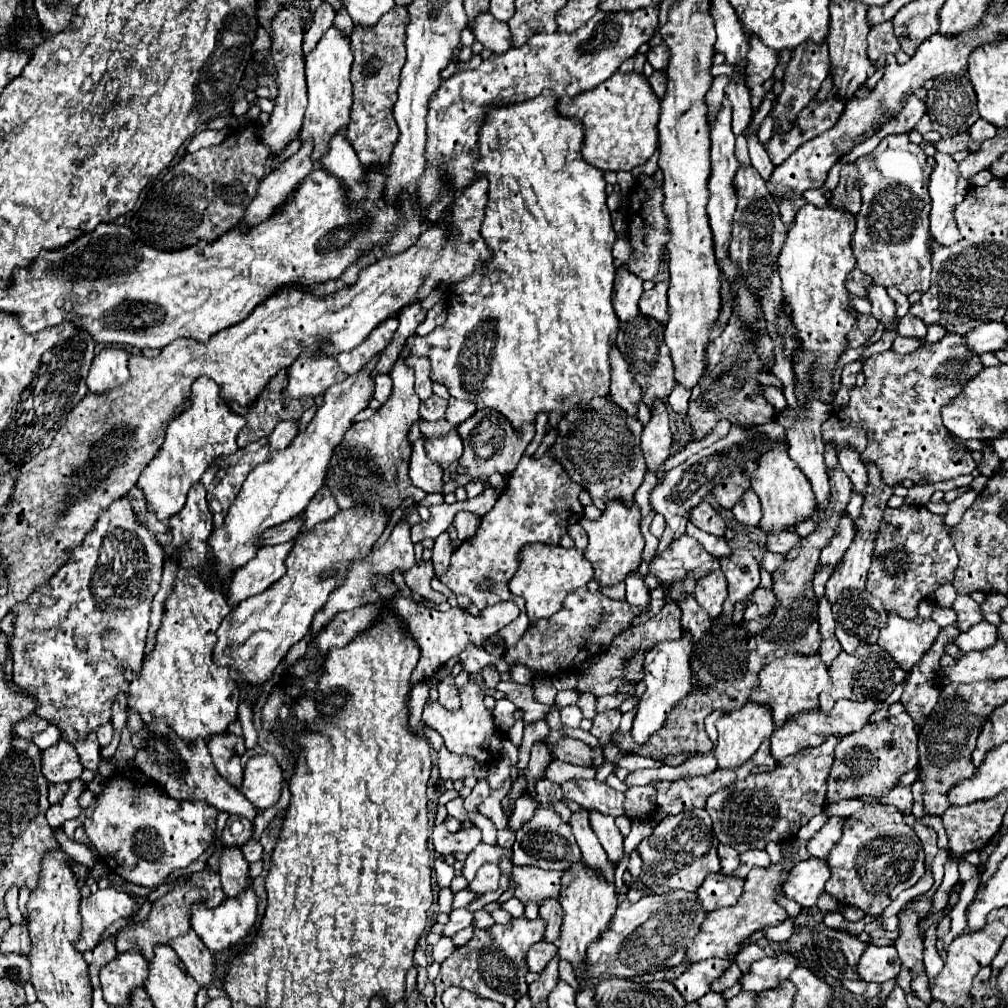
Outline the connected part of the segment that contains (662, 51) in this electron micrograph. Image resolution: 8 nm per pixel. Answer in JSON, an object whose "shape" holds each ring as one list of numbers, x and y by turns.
{"shape":[[660,43,656,47,650,47,646,57,648,57,648,63,654,69,666,69,668,67,668,59,670,59,670,51,668,51,668,47,664,43]]}

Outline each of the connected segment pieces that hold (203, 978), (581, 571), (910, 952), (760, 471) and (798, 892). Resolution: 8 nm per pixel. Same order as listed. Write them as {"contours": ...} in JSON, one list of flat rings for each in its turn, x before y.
{"contours":[[[190,931,186,935,170,939,170,947,182,959,182,963,186,965,188,973,196,979,196,983,208,989,214,973,214,959,208,947,202,943,202,939,198,939,198,935]],[[534,543,528,547,522,547,520,555,520,565,514,577,510,579,508,587,514,595,520,595,526,599,526,609,528,609,528,619,530,625,536,623,542,617,550,617,556,611,560,611,564,597,578,589,580,585,586,585,594,577,594,569,590,563,584,559,582,551,572,547,564,549,562,545,544,545,544,543]],[[902,907,900,913,898,913,898,921,900,921,898,923,900,935,894,943,894,947,900,955,900,961,908,969,912,969,912,975,918,975,924,969,924,961,922,961,924,947,922,947,922,939,920,939,920,933,918,933,920,917,910,907]],[[776,441,776,447,766,451,758,461,758,467,750,475,752,491,760,497,762,521,760,527,768,535,772,531,794,531,794,525,802,523,816,509,814,491,810,491,810,481,798,469,798,465,788,457,788,447,784,441]],[[806,859,792,867,782,891,784,897,796,901,802,907,814,907,816,899,824,893,824,885,830,879,830,869,822,859]]]}

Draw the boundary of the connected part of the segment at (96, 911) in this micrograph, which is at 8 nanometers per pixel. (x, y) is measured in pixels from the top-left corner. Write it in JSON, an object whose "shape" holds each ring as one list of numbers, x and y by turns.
{"shape":[[114,887,98,889,96,893,82,899,82,931,80,939,74,943,78,951,90,951,96,947,102,931,118,921,128,919,136,911,136,901]]}

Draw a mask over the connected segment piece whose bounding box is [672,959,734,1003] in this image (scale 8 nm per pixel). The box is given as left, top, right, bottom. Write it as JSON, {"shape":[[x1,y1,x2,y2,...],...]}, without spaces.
{"shape":[[704,959,702,963,694,963,690,965,678,979,674,979,674,987,678,989,678,993,684,997,686,1003,692,1003,696,999,700,999,702,995,706,995,706,991,710,989,710,983,714,979,718,979,718,975,722,975,722,971,726,971,726,967,732,963,734,959]]}

